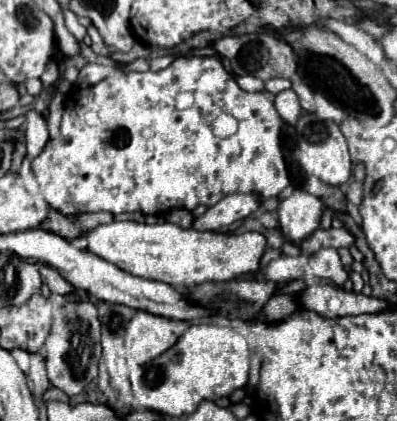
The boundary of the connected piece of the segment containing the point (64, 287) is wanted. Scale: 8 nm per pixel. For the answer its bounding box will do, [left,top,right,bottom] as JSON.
[42,267,74,295]

